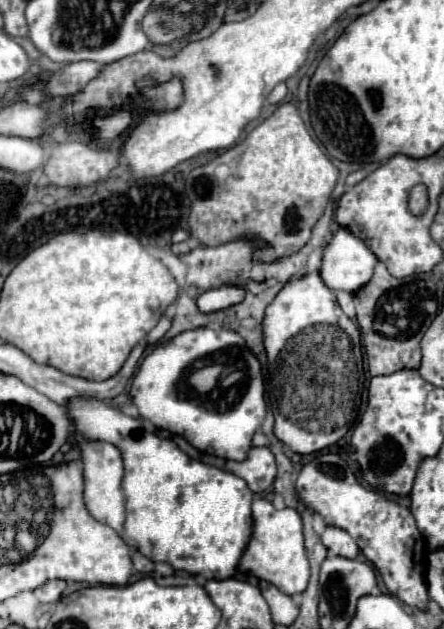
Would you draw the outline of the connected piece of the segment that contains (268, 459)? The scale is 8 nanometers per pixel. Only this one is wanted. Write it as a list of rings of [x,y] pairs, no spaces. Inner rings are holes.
[[[252,448],[242,462],[226,462],[226,472],[232,472],[246,480],[248,488],[254,494],[266,492],[272,488],[272,482],[276,478],[276,462],[268,448]]]

